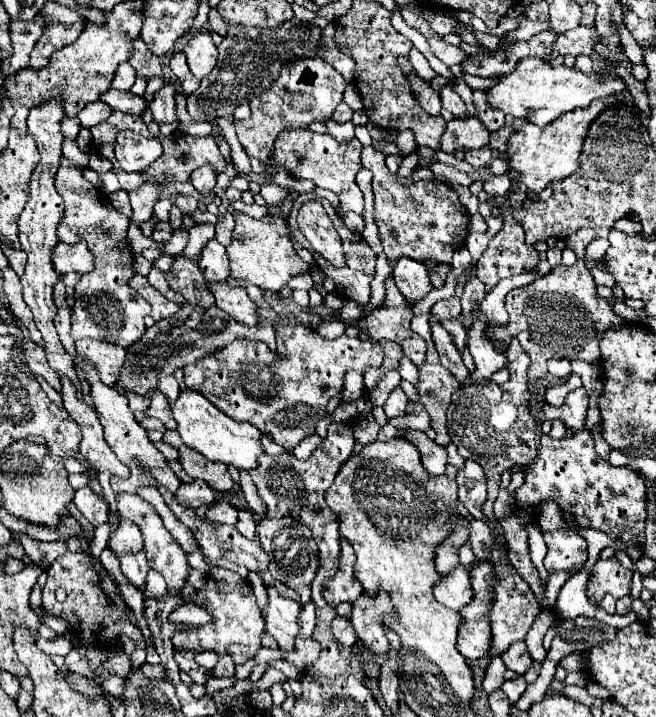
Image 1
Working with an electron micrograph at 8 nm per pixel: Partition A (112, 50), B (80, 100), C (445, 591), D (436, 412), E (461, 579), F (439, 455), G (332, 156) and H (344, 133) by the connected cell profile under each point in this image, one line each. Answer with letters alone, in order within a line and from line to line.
A B
C E
D
F
G
H

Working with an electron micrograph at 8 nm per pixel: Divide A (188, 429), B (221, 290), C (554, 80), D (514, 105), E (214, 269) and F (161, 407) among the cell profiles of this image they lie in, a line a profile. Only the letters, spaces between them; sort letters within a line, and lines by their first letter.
A
B
C D
E
F

